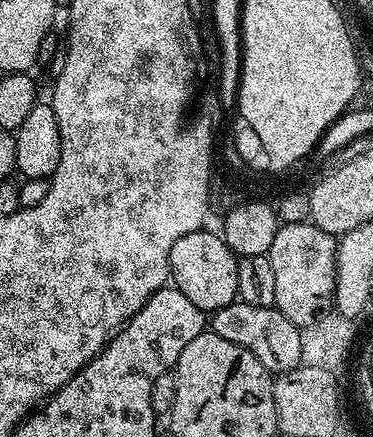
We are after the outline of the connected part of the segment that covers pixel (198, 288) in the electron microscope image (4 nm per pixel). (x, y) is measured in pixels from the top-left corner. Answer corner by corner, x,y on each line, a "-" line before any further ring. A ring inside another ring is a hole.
201,230
194,234
186,234
186,238
178,238
174,242
174,250
170,250
170,269
171,283
194,306
198,306
205,314
216,312
219,308
225,308
228,304
237,303
238,297
238,259
236,253
230,250
230,246
224,241
223,235
216,236
209,230

